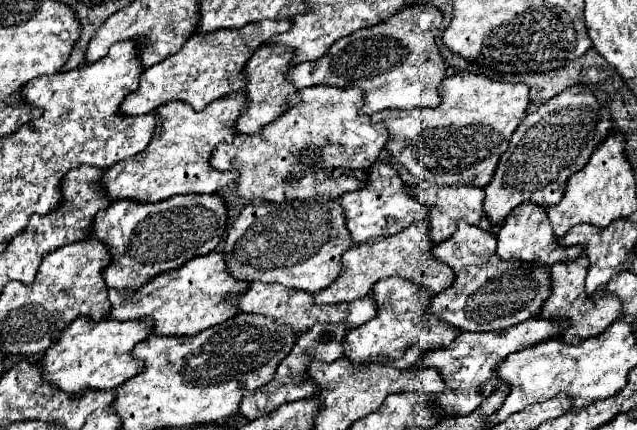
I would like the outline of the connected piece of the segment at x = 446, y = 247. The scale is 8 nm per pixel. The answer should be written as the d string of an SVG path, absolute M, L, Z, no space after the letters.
M461 222L457 232L431 248L431 256L455 272L455 282L435 294L429 312L461 332L495 332L533 318L549 296L549 268L521 260L501 260L495 254L495 234Z

